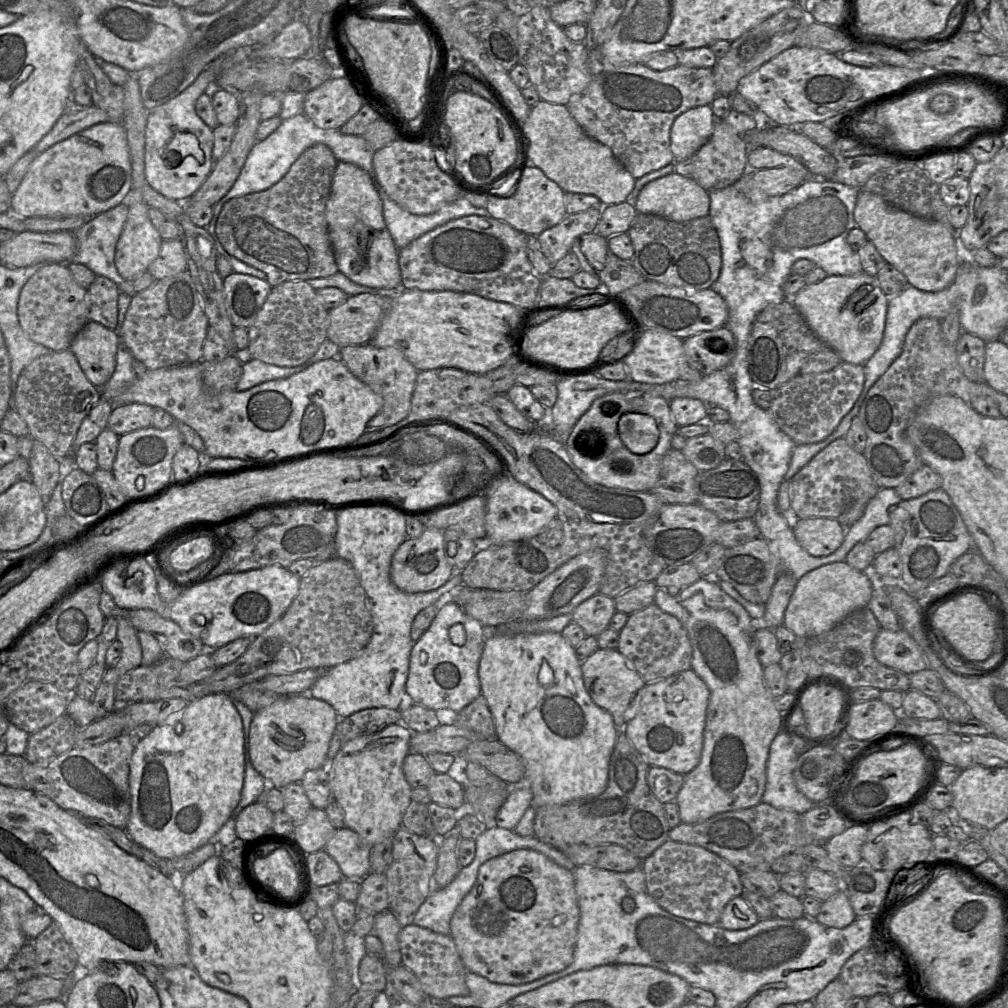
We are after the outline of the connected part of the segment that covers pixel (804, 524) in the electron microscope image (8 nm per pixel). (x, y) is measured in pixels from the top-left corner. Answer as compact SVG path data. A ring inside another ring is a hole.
M838 518L792 519L792 529L799 544L817 557L835 552L846 535L846 528Z

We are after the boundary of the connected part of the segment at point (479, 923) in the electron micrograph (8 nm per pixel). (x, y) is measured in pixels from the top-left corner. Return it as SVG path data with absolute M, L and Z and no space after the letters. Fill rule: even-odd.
M518 849L483 863L479 869L477 880L470 892L463 898L450 921L450 936L453 939L459 956L468 971L485 977L491 982L519 985L532 982L549 974L560 972L574 960L574 950L580 922L580 908L575 886L575 876L570 871L540 852L530 849Z

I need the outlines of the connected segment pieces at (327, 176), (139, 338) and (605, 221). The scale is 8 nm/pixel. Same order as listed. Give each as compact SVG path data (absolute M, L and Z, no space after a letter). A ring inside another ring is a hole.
M314 144L272 187L227 201L216 224L216 234L224 249L233 257L264 272L271 287L286 281L307 281L336 274L339 270L325 209L337 163L327 145Z
M185 270L174 276L156 280L148 288L134 293L118 332L120 343L125 345L133 358L142 362L148 370L155 370L200 362L207 330L208 318L200 296L189 271Z
M627 201L603 205L595 232L608 238L614 234L627 233L638 212Z

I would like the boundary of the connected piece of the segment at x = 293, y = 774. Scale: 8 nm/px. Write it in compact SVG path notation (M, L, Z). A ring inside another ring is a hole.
M308 694L281 696L254 713L249 732L251 763L276 788L300 782L308 771L327 767L328 749L338 722L334 708L323 700Z

